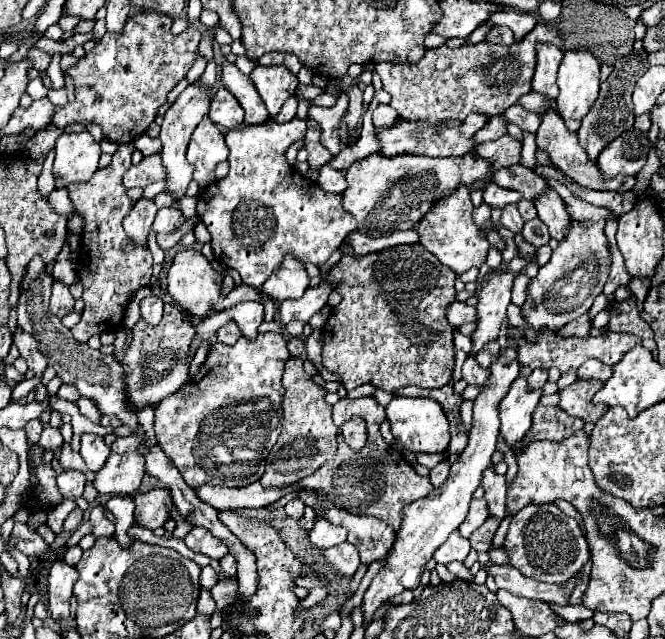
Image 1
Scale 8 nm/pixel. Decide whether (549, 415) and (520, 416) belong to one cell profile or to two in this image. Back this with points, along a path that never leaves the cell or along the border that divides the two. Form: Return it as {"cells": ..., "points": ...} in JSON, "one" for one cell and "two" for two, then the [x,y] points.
{"cells":"two","points":[[515,448],[517,442],[523,439],[523,436],[531,427],[532,413],[540,404]]}

